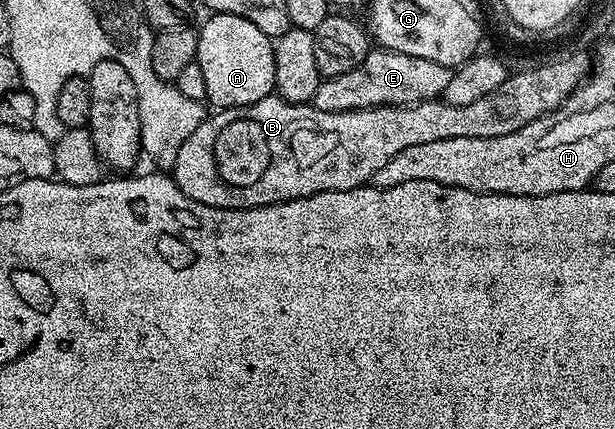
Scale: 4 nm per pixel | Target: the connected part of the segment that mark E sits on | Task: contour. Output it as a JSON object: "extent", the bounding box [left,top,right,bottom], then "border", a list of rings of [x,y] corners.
{"extent":[311,48,452,112],"border":[[[373,48],[359,68],[351,68],[351,72],[343,72],[343,76],[321,81],[311,105],[319,112],[347,112],[376,106],[407,106],[414,102],[427,102],[444,95],[447,80],[451,80],[452,75],[450,67],[435,60]]]}

